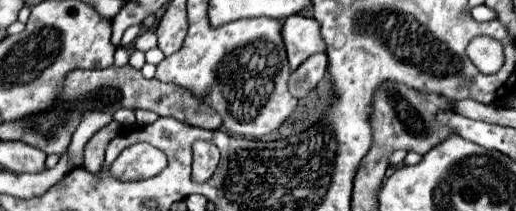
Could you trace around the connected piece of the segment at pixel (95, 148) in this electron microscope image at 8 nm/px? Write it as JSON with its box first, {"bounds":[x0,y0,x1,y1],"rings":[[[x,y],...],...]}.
{"bounds":[83,120,120,174],"rings":[[[113,120],[95,133],[95,135],[93,135],[93,137],[87,142],[83,153],[83,167],[87,171],[93,174],[101,171],[105,150],[111,139],[120,133],[120,129],[120,124]]]}

